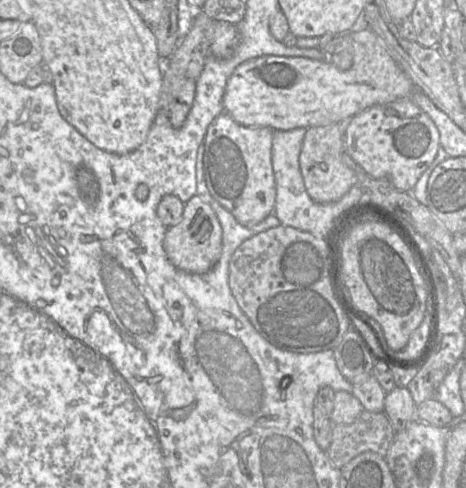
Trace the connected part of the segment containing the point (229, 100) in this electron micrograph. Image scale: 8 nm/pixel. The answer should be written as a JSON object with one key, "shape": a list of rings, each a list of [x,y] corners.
{"shape":[[[371,29],[336,34],[324,54],[331,56],[343,50],[350,51],[353,56],[353,65],[346,71],[337,69],[330,61],[318,61],[306,57],[267,55],[241,63],[227,81],[223,97],[224,112],[247,127],[268,127],[280,131],[321,127],[345,124],[352,117],[373,106],[410,97],[416,89],[412,80],[396,64]]]}

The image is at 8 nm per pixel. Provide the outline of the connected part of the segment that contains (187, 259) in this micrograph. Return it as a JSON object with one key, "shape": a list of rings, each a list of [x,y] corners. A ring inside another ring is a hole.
{"shape":[[[198,196],[186,202],[180,220],[167,227],[164,251],[175,268],[187,273],[205,274],[218,262],[222,251],[222,228],[211,207]]]}

